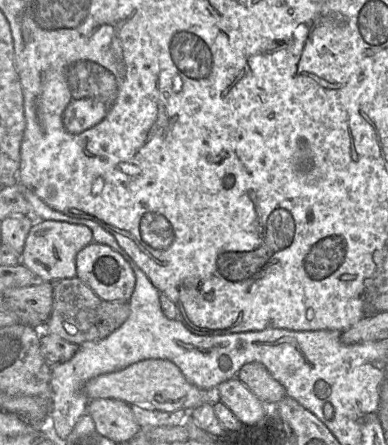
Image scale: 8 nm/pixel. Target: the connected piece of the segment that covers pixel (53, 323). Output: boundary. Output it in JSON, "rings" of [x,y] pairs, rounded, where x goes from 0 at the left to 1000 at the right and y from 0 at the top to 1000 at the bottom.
{"rings":[[[201,622],[142,629],[134,701],[116,726],[116,744],[201,775],[276,757],[309,735],[335,706],[330,676],[273,676],[250,665]]]}

